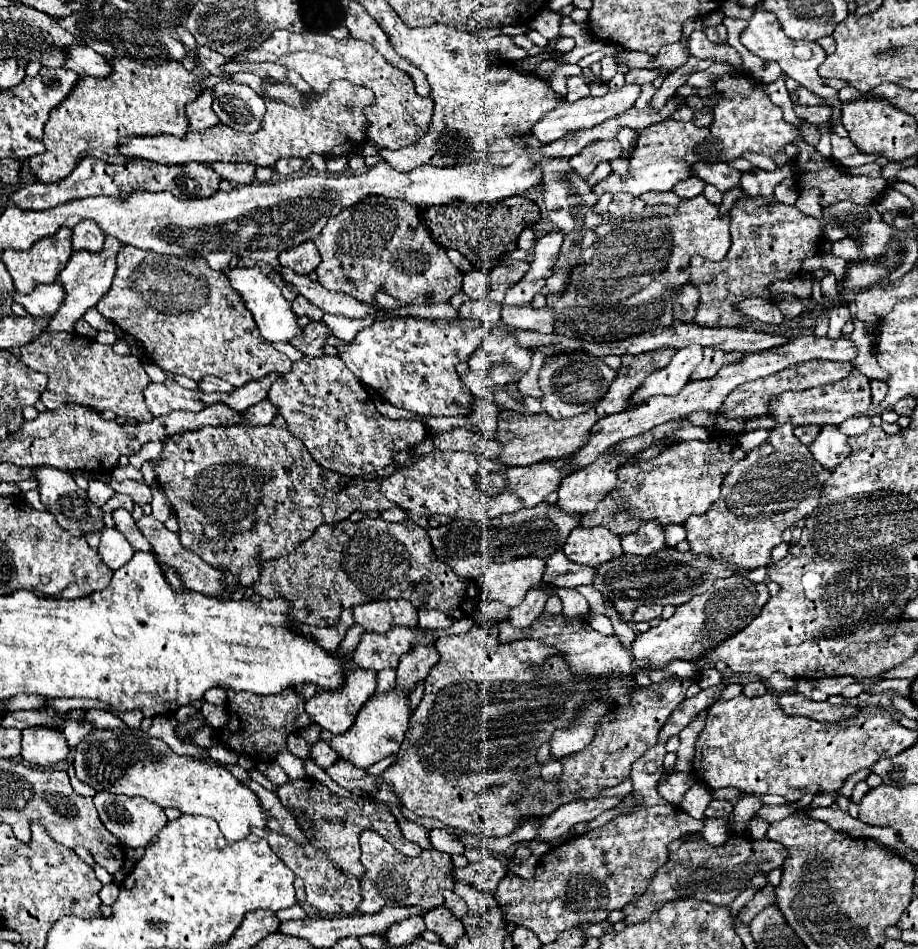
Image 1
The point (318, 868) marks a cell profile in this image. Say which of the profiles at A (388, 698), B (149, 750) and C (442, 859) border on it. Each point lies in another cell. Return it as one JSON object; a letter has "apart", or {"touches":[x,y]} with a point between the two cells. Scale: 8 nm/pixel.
{"A":"apart","B":{"touches":[256,827]},"C":{"touches":[361,895]}}

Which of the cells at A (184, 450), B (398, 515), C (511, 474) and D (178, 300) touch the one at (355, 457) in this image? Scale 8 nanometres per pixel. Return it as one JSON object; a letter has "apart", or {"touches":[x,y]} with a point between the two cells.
{"A":{"touches":[311,453]},"B":"apart","C":{"touches":[410,464]},"D":{"touches":[289,369]}}

